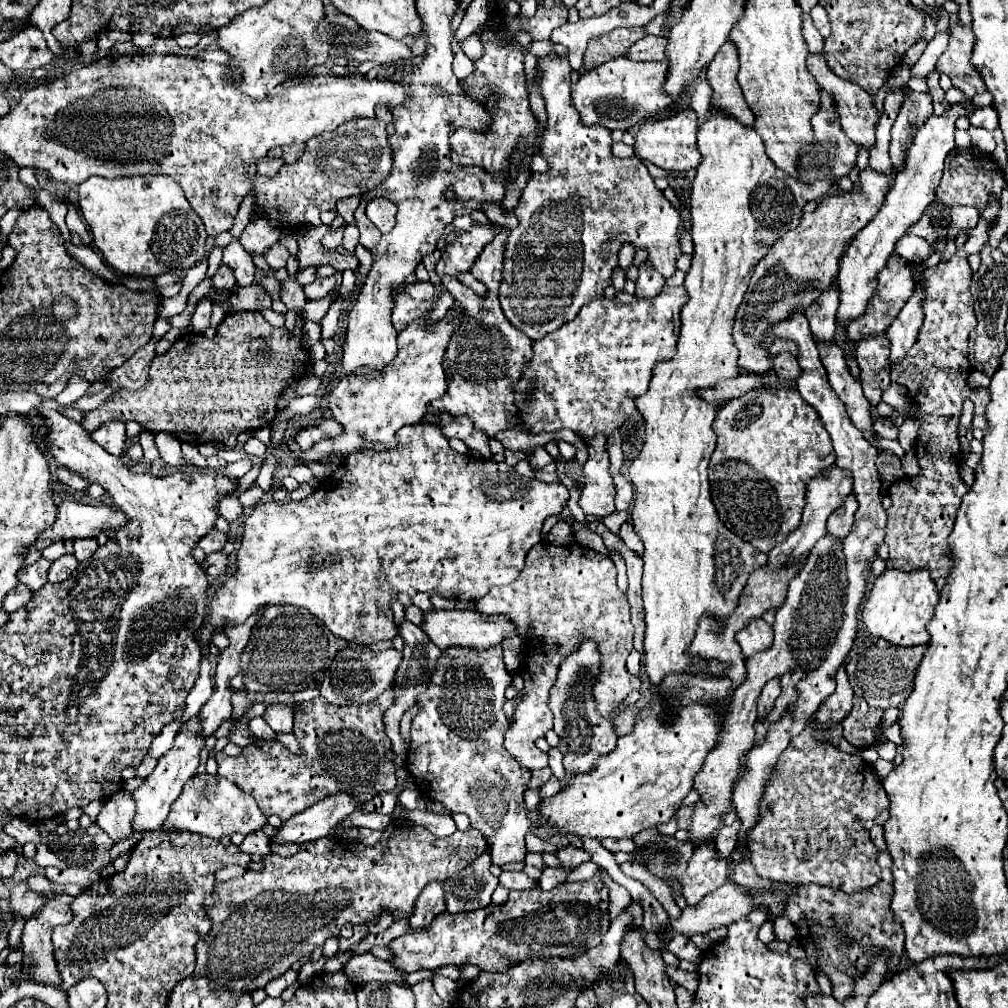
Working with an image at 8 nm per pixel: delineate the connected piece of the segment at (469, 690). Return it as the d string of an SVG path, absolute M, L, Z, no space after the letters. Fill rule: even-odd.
M497 646L497 648L489 648L489 650L485 650L485 652L475 652L475 650L469 650L469 648L447 648L443 654L441 654L441 658L437 660L437 672L431 676L431 682L429 682L429 688L421 694L421 696L417 696L417 706L419 706L419 712L417 712L417 716L413 718L413 724L411 724L411 744L409 744L409 754L407 754L407 770L411 772L411 776L415 778L415 784L419 786L419 790L421 790L421 786L423 786L423 794L429 798L429 800L437 800L437 802L441 802L441 804L445 804L451 812L463 812L463 814L467 814L469 816L469 820L471 820L471 826L473 828L477 828L477 830L481 830L483 832L483 836L487 838L487 842L489 842L489 846L491 846L491 860L493 860L493 864L497 864L497 866L503 866L503 864L509 864L509 862L523 862L525 860L525 854L527 854L527 850L525 850L525 832L533 826L531 824L531 820L527 818L527 810L523 808L523 792L525 792L525 788L527 788L527 782L529 782L529 778L531 778L531 772L527 770L527 768L523 768L521 764L517 764L517 760L515 758L511 758L509 756L509 752L505 750L505 746L503 746L503 738L505 738L505 732L509 730L509 722L507 722L507 718L505 718L505 714L503 714L503 702L505 702L505 688L511 684L511 674L505 670L505 664L503 664L503 658L501 658L501 646Z

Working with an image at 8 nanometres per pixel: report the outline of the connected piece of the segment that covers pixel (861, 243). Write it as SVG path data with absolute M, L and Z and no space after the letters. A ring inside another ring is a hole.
M951 106L943 116L931 116L925 120L921 128L915 132L915 140L907 152L905 168L897 172L895 182L885 198L885 204L881 206L881 212L849 242L841 264L839 264L839 276L837 276L837 288L839 288L839 310L837 310L837 324L845 332L845 324L849 320L857 320L865 314L865 308L869 300L873 298L873 292L877 290L877 274L885 268L889 258L895 254L897 240L907 234L907 230L921 218L923 210L935 200L937 184L941 182L943 174L943 162L947 154L955 148L953 132L955 132L955 120L965 110L959 106Z

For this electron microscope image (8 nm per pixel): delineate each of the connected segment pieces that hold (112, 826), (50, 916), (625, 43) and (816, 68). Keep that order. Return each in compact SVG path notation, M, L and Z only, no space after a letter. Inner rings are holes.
M123 790L123 792L117 792L117 796L111 796L103 804L103 810L99 812L95 824L99 828L103 828L109 836L113 836L115 842L119 842L119 840L129 838L133 832L133 828L131 828L133 812L135 812L133 796L131 796L131 792Z
M49 902L37 916L25 920L23 928L23 968L31 968L31 976L35 982L57 986L61 976L55 966L53 958L53 944L51 944L51 930L59 924L67 924L71 920L71 908L67 904Z
M619 28L609 34L591 38L587 46L587 56L585 56L585 68L591 70L607 60L623 56L625 50L643 36L645 36L643 28Z
M809 54L806 62L809 66L809 72L815 76L821 90L829 92L829 96L833 96L833 100L837 100L837 114L839 114L839 122L841 122L841 128L845 130L845 134L857 146L873 148L873 144L875 144L875 126L877 126L877 120L879 120L877 110L873 106L873 96L869 96L861 86L851 84L849 80L843 80L843 78L835 76L823 54L821 56Z

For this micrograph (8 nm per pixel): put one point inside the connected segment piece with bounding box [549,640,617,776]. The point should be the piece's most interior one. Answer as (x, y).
(584, 735)

